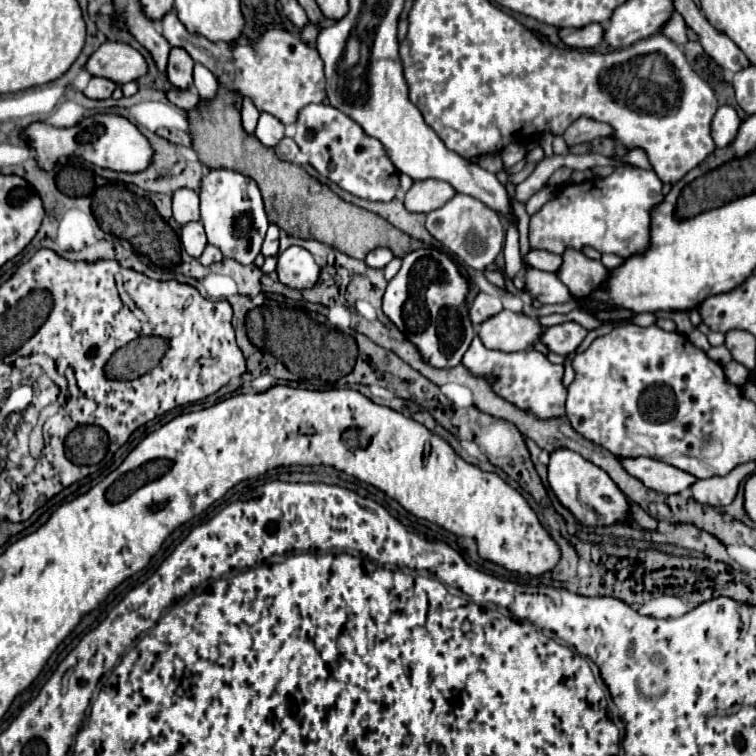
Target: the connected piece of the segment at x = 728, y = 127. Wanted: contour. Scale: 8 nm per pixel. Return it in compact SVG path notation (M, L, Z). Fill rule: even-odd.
M719 106L717 114L713 118L713 124L711 124L711 136L717 144L717 148L725 148L735 140L741 122L743 120L739 118L739 114L735 112L733 106Z

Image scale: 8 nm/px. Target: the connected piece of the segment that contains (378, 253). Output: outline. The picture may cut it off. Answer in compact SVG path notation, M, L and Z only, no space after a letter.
M375 248L375 250L371 250L371 252L367 254L365 264L371 266L371 268L385 268L391 260L393 260L391 250L387 250L387 248Z

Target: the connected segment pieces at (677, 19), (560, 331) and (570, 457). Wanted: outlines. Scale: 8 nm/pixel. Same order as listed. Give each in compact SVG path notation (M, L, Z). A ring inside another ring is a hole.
M673 12L671 18L665 22L665 26L663 26L661 30L663 30L663 34L665 34L669 40L673 40L675 44L679 44L679 46L685 46L685 44L687 44L685 22L683 22L683 16L681 16L681 14Z
M565 322L559 326L549 326L543 328L541 332L541 342L549 348L549 352L553 354L573 354L575 348L583 342L583 338L589 334L587 328L583 328L577 322Z
M555 450L555 454L549 458L547 468L551 490L583 526L613 526L617 522L629 522L631 500L599 466L587 462L581 454L575 454L571 450Z

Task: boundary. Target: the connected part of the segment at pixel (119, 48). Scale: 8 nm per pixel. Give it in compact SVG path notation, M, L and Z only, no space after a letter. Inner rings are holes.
M105 42L89 56L85 70L91 76L107 78L123 86L143 76L147 72L147 64L135 48L123 42Z

